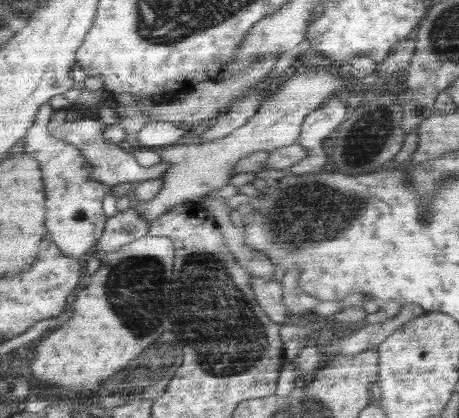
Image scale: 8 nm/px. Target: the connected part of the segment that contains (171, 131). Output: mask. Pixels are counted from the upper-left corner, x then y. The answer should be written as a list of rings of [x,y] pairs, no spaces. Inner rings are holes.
[[[145,121],[141,129],[138,130],[138,142],[144,148],[159,149],[168,145],[174,145],[187,132],[183,128],[172,122],[147,122]]]

